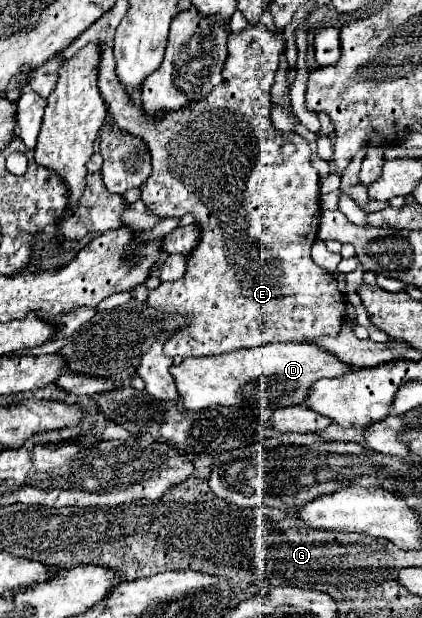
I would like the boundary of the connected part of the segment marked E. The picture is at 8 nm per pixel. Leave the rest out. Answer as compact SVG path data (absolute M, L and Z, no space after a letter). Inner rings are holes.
M256 25L256 27L248 27L244 31L238 33L228 33L228 57L226 63L222 67L222 77L224 81L220 85L214 87L214 91L210 95L206 95L202 101L198 103L190 103L188 107L174 111L174 113L166 113L158 123L148 123L144 117L144 111L140 107L134 107L128 101L128 93L120 87L116 73L114 73L114 55L112 49L108 45L100 45L100 65L98 65L98 89L100 95L108 107L110 117L114 119L114 123L128 131L134 137L140 137L152 157L152 173L150 179L146 179L146 183L142 185L142 201L146 205L154 207L156 215L162 217L182 217L186 213L192 213L196 219L196 225L200 229L200 241L198 245L192 249L192 253L188 255L188 263L186 263L186 273L182 279L170 281L170 283L160 283L154 291L150 291L148 295L148 305L166 313L166 315L182 315L188 317L188 325L184 329L178 329L166 343L164 343L164 355L166 357L202 357L202 355L220 355L224 351L236 351L236 349L246 349L246 347L256 347L256 345L264 345L264 343L274 342L298 342L303 343L306 340L313 340L321 336L337 337L340 331L340 323L344 319L344 295L338 291L336 287L336 279L332 273L320 269L312 257L310 257L310 247L316 241L318 235L318 203L320 203L320 187L318 187L318 173L310 163L310 149L308 149L308 141L302 139L298 133L284 133L278 131L272 123L270 117L270 87L274 81L274 73L280 65L280 57L286 51L286 41L284 41L284 31L270 31L264 25ZM292 141L296 145L296 153L292 159L282 159L278 155L278 149L282 143Z

